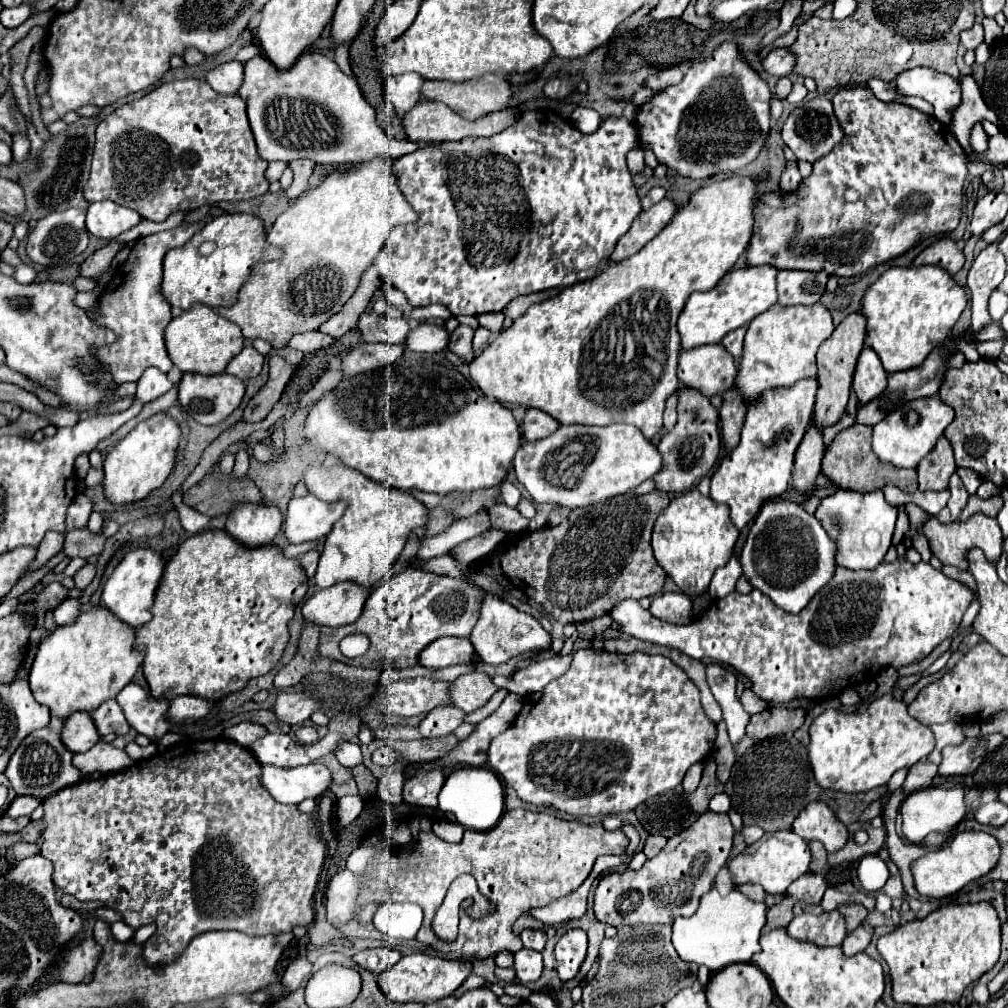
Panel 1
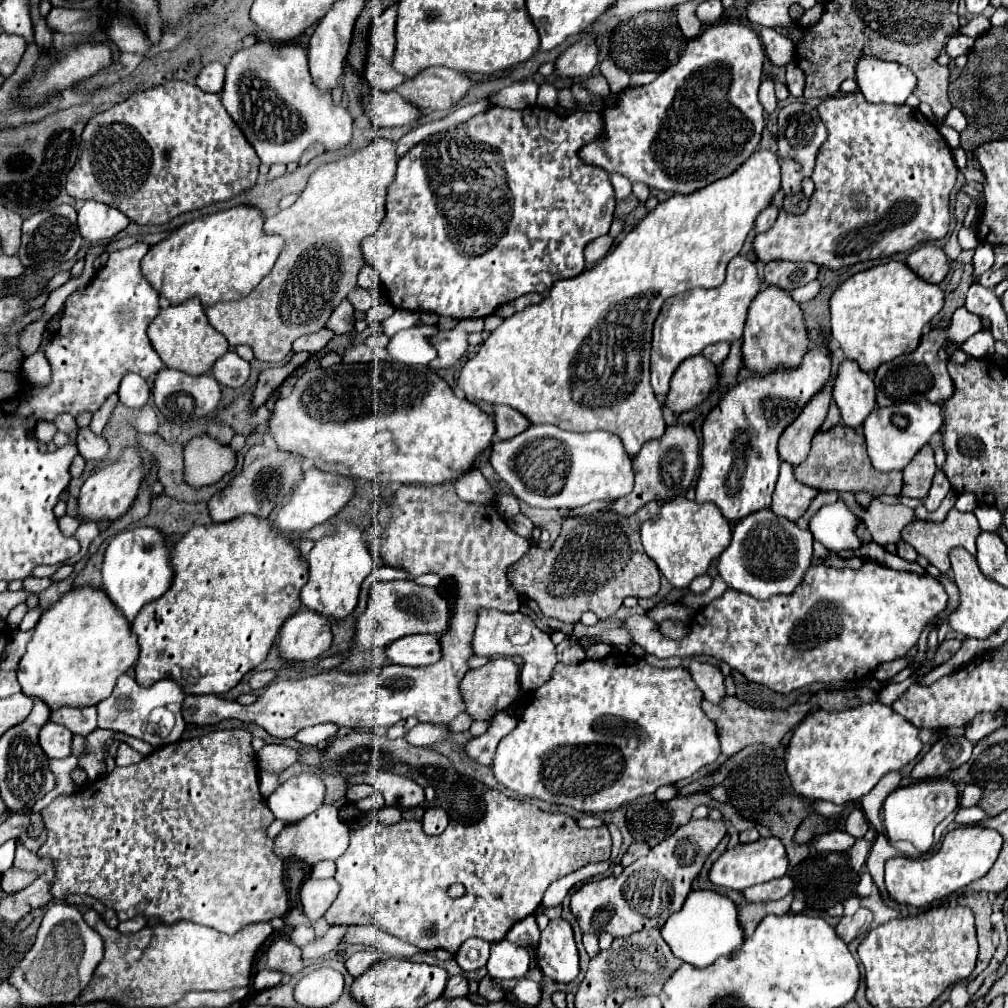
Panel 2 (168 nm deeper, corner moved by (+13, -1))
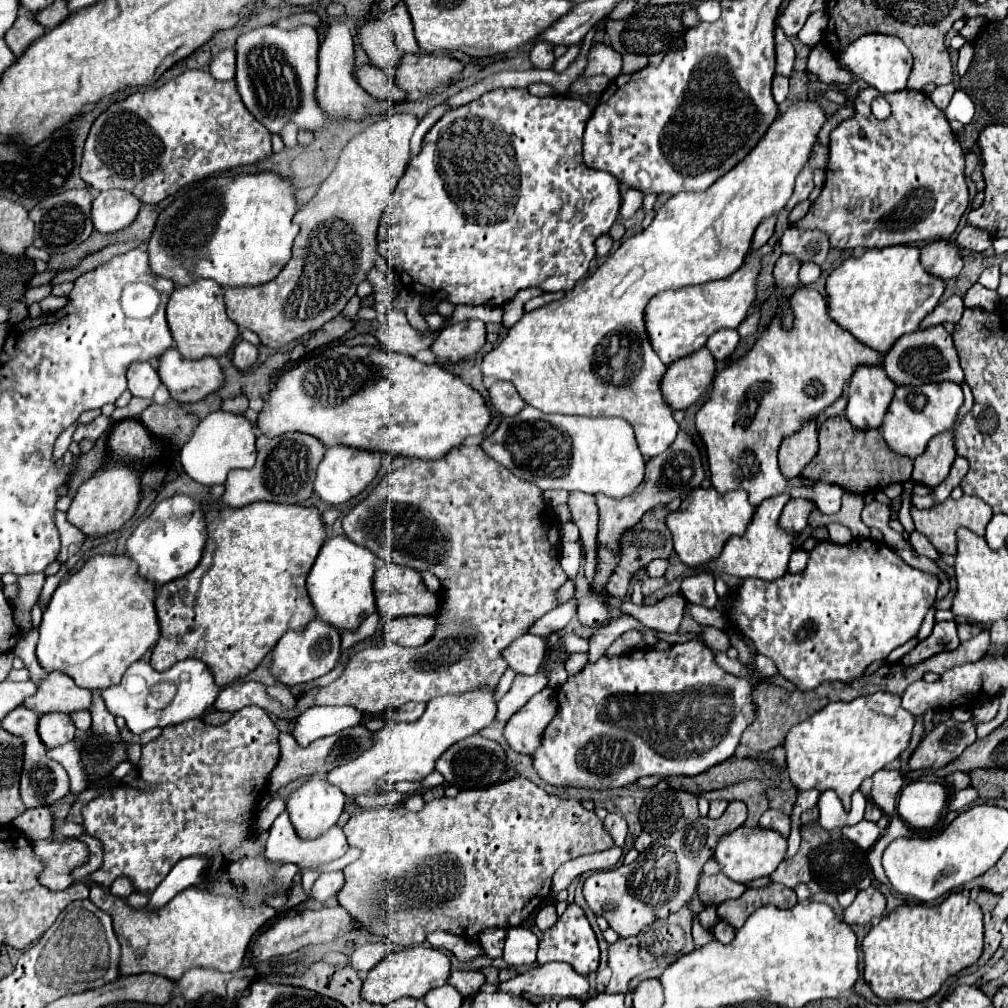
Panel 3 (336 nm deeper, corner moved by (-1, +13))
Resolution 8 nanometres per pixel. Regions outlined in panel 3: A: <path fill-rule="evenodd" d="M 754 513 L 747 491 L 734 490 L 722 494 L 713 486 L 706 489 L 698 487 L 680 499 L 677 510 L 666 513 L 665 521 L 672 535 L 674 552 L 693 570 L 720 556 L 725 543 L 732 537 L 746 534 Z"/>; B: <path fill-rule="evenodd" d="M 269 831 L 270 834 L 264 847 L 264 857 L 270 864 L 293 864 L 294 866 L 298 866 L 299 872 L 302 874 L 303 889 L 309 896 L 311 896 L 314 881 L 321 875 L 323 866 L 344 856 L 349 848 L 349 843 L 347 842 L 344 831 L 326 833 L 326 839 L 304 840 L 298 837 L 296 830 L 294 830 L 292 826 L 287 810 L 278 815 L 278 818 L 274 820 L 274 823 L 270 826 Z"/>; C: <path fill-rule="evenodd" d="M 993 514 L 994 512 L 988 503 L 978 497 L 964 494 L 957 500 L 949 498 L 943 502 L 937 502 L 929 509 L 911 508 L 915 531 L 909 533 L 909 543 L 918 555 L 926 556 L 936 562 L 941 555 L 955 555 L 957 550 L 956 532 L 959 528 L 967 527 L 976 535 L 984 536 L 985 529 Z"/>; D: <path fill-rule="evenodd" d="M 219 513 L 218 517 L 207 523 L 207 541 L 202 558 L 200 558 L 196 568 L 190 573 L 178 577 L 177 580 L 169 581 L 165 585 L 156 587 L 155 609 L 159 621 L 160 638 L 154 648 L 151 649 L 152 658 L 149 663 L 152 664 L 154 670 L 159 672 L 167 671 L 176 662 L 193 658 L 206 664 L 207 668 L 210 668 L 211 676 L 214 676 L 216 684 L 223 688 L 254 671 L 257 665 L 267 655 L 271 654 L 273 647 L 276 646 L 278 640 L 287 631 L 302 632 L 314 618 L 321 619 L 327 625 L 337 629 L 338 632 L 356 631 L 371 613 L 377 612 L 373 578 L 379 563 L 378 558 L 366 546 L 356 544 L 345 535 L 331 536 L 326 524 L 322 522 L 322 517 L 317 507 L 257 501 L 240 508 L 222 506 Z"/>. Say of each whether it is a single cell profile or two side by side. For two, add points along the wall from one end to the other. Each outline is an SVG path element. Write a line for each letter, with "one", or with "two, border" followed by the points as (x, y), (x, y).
A: one
B: one
C: two, border (915, 531), (921, 532), (940, 555)
D: two, border (330, 535), (319, 549), (306, 577), (307, 593), (317, 617)

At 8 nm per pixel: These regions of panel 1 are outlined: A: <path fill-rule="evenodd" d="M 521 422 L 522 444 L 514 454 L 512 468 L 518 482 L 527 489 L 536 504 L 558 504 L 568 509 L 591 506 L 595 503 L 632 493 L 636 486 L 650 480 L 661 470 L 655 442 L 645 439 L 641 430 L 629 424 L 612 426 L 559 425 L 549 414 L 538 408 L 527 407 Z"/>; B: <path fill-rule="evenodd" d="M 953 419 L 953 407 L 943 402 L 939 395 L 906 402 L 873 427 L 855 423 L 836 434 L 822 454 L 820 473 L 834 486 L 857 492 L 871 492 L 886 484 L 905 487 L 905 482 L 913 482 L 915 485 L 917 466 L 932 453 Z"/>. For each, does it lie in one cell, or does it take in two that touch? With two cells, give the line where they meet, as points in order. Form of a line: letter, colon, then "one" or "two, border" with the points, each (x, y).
A: two, border (558, 424), (551, 433), (541, 439), (522, 441)
B: two, border (872, 427), (871, 449), (882, 461), (899, 468), (915, 469)

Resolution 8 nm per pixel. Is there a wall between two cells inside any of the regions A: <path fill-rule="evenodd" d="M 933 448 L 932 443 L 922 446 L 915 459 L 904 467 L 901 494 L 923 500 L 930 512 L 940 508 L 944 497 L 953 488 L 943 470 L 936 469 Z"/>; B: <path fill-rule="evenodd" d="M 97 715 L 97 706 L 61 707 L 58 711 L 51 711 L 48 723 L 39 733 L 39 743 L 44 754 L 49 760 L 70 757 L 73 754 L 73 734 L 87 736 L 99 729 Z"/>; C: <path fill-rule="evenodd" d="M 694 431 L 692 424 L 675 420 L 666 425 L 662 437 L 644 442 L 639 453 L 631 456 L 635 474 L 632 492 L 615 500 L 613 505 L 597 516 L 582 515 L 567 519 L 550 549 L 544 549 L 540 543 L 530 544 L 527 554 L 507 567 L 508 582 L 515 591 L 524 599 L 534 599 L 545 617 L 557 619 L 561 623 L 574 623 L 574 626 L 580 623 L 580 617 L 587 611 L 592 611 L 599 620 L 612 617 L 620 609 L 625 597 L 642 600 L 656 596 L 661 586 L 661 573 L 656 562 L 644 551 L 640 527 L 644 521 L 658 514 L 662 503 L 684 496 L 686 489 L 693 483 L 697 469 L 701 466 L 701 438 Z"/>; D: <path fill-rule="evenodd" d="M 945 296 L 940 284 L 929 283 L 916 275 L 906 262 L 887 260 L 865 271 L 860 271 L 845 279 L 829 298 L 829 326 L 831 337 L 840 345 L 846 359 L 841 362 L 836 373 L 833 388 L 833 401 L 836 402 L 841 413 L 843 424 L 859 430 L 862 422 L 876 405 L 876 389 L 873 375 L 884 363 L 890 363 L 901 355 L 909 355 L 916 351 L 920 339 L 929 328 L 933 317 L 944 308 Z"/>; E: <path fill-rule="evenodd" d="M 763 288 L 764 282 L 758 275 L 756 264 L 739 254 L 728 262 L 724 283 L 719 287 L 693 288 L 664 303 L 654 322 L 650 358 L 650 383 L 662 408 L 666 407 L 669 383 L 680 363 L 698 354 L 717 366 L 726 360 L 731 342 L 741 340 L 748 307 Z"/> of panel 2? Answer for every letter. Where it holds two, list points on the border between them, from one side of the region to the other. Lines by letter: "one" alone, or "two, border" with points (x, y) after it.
A: two, border (937, 470), (934, 473), (924, 500)
B: two, border (49, 720), (63, 724), (72, 734)
C: two, border (660, 504), (655, 500), (651, 500), (629, 515), (619, 515), (613, 511), (606, 511)
D: two, border (846, 358), (851, 358), (862, 369), (872, 375)
E: two, border (730, 342), (714, 342), (707, 345), (701, 353)

